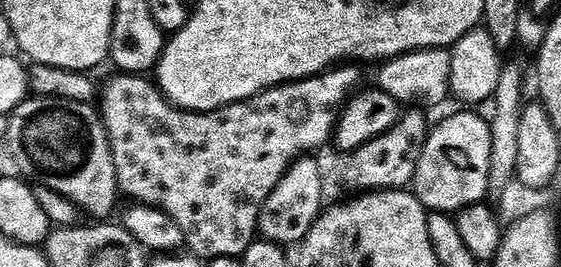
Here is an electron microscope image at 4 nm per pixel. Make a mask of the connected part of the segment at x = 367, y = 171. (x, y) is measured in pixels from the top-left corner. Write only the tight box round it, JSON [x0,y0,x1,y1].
[343,108,429,192]

